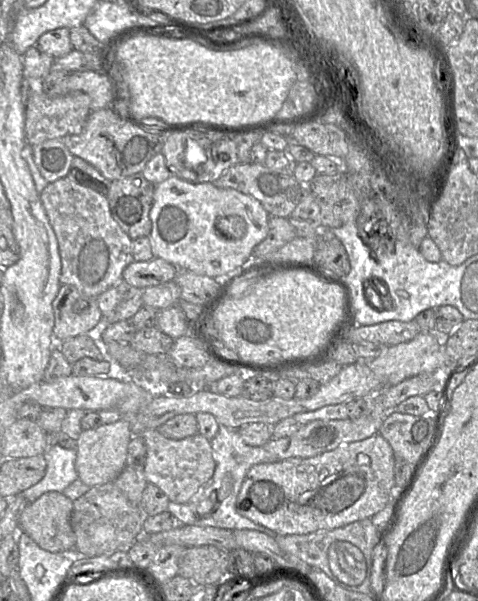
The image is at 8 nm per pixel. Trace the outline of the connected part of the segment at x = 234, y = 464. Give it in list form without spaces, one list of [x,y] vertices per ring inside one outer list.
[[[219,424],[217,434],[210,442],[215,461],[214,474],[187,502],[178,504],[169,501],[167,511],[173,516],[176,524],[209,526],[229,530],[248,529],[259,531],[271,537],[279,535],[240,515],[235,508],[237,495],[249,469],[259,463],[279,461],[277,457],[268,452],[264,446],[246,444],[240,436],[238,428],[234,427]]]

